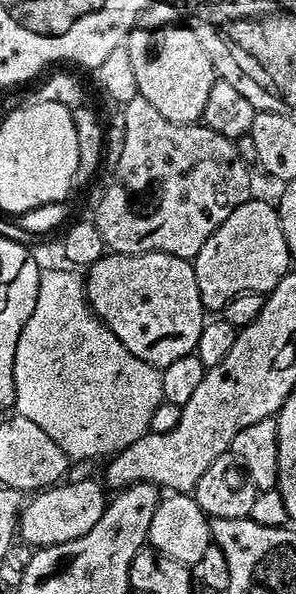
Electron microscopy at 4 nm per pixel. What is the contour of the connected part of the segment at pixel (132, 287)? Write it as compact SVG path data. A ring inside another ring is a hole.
M107 252L86 271L85 285L91 310L133 356L162 368L181 356L194 355L205 311L201 292L197 292L195 268L188 259L165 252Z

